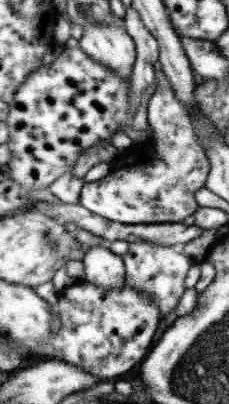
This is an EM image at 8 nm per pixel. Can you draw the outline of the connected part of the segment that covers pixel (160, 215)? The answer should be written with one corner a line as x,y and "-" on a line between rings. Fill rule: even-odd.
162,70
155,71
155,78
158,85
147,107
155,152
142,160
136,149
128,151
124,167
112,169
98,181
85,183
80,193
82,207
109,221
128,226
183,222
199,209
194,196
205,187
209,176
209,157
196,135
192,109
181,104

